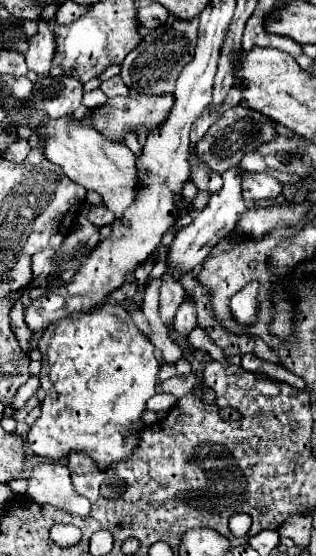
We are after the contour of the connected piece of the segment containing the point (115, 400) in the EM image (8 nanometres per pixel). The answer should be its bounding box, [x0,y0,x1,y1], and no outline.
[27,303,161,469]

